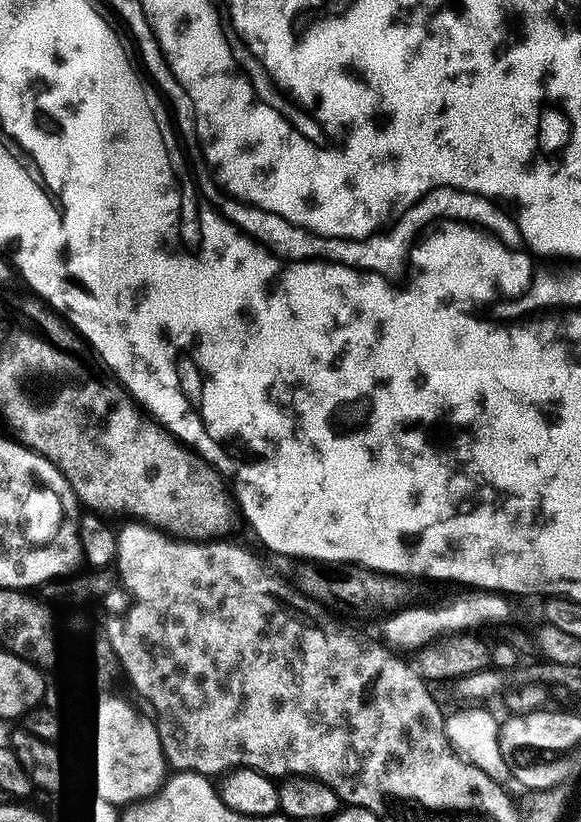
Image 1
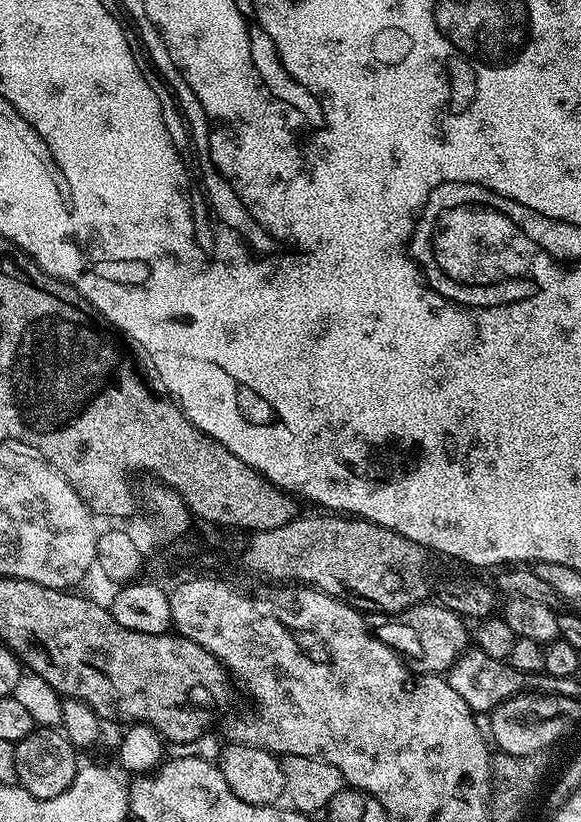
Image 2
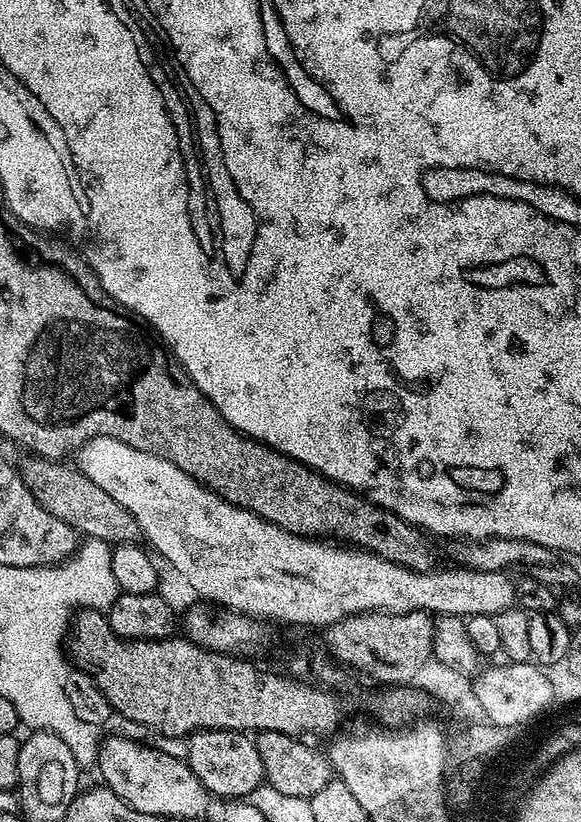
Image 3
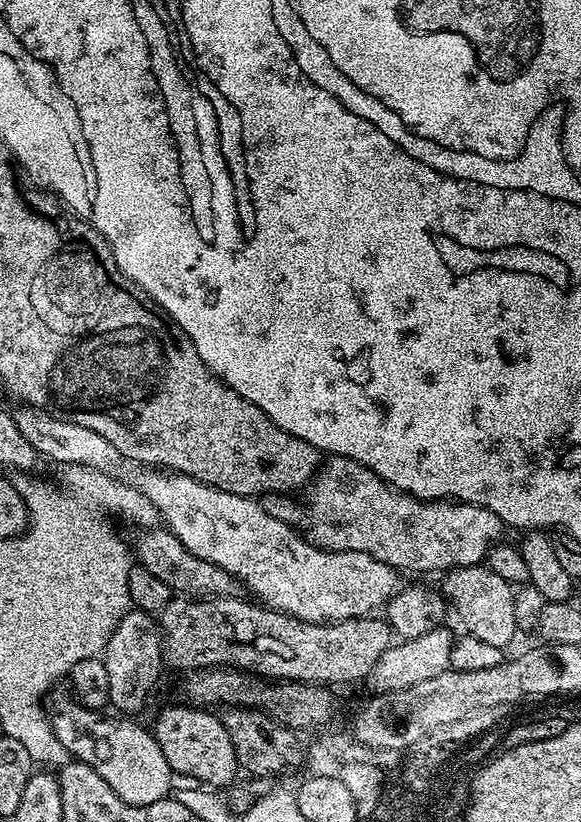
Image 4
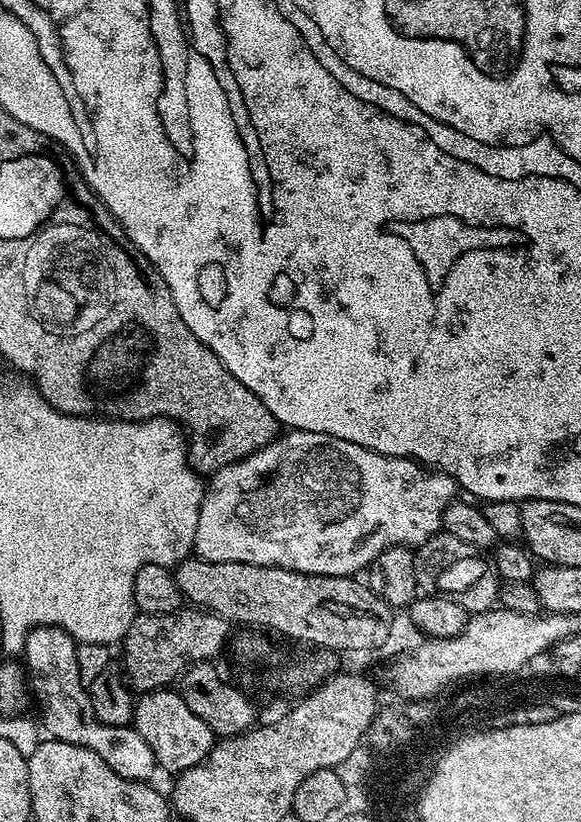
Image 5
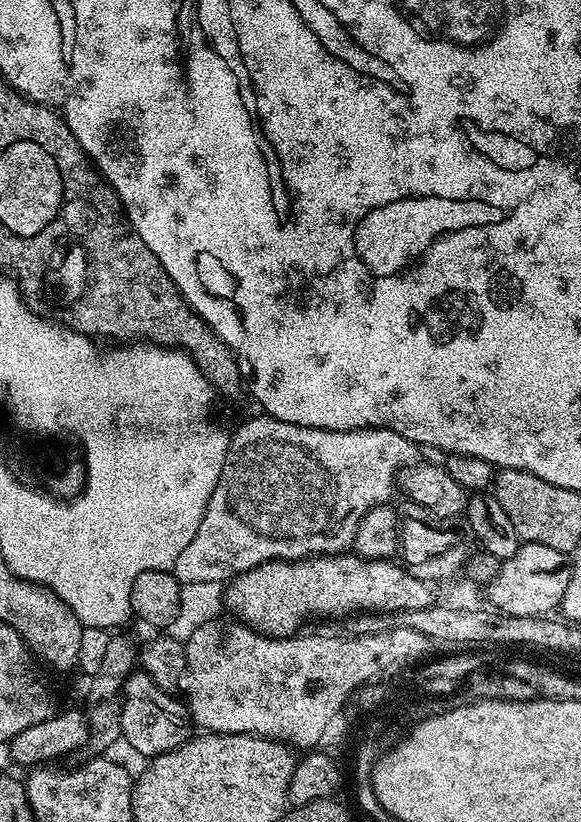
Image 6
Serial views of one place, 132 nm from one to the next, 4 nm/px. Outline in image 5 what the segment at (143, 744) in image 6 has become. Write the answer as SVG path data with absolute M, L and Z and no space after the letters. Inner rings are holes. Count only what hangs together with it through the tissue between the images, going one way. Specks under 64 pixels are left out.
M148 690L141 696L144 697L135 701L132 710L132 724L136 732L142 734L146 746L150 746L157 765L171 774L179 774L202 763L210 754L214 737L210 726L186 706L179 691Z

